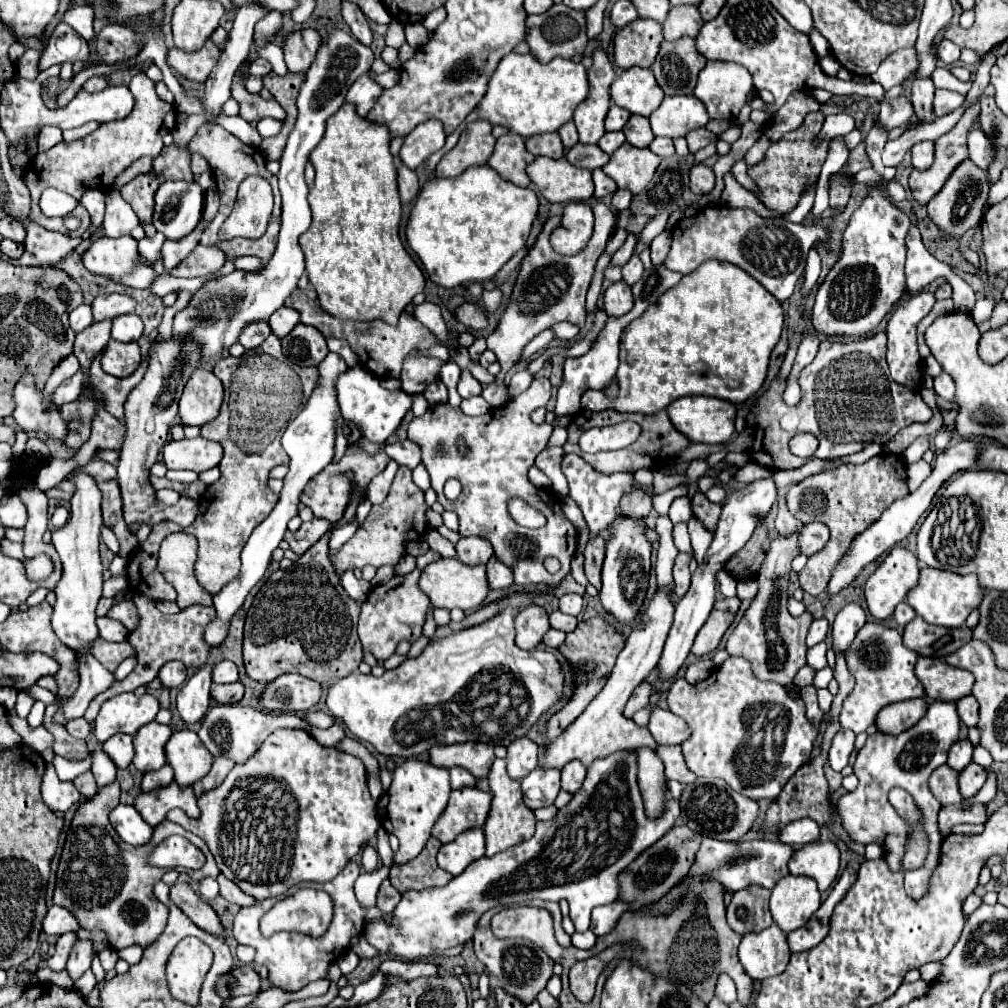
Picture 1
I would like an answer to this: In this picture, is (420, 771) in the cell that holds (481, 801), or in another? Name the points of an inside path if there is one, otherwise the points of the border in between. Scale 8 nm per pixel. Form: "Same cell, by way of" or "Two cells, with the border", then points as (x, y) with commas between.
Two cells, with the border (432, 836), (433, 825), (435, 825), (441, 813), (447, 807), (452, 790)

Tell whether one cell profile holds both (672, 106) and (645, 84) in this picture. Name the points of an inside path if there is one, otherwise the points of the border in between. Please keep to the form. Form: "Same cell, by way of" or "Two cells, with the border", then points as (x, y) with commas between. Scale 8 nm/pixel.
Two cells, with the border (648, 118), (649, 115), (653, 113), (653, 111), (656, 111), (659, 108), (659, 105), (661, 105), (663, 99), (666, 96)

